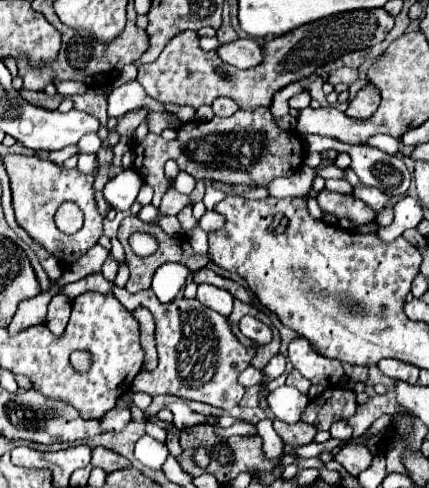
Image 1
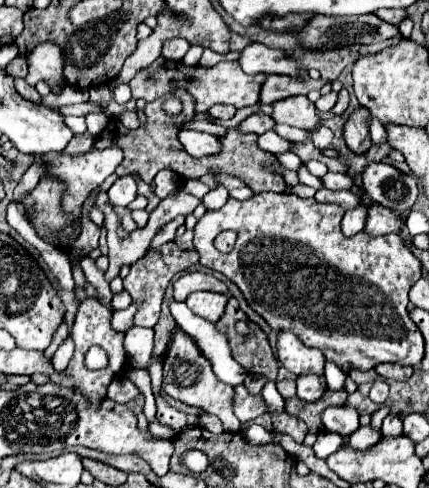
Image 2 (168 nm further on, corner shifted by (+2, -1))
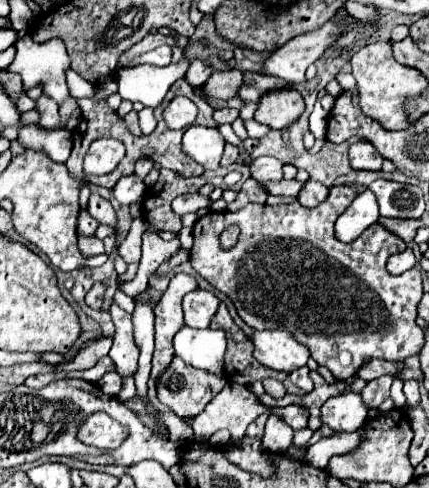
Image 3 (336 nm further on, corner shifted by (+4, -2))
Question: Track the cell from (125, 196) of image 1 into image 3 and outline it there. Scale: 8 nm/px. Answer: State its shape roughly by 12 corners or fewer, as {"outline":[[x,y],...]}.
{"outline":[[137,175],[121,177],[113,197],[121,205],[141,201],[145,183]]}

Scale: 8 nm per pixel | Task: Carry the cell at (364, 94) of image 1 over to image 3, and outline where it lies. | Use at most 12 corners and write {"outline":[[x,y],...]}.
{"outline":[[365,141],[349,147],[353,169],[381,169],[377,149]]}

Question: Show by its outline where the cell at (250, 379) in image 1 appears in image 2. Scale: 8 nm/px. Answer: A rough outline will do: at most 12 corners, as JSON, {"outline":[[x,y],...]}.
{"outline":[[171,302],[177,326],[193,338],[225,384],[247,372],[233,360],[225,332],[193,320],[185,302]]}

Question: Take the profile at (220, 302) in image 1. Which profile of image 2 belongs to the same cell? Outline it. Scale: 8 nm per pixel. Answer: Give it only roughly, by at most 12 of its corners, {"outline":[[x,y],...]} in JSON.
{"outline":[[193,292],[185,304],[209,322],[223,316],[227,296]]}

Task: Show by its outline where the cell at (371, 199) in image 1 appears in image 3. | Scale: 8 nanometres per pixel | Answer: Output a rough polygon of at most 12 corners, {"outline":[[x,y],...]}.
{"outline":[[301,181],[263,183],[271,195],[297,195]]}

